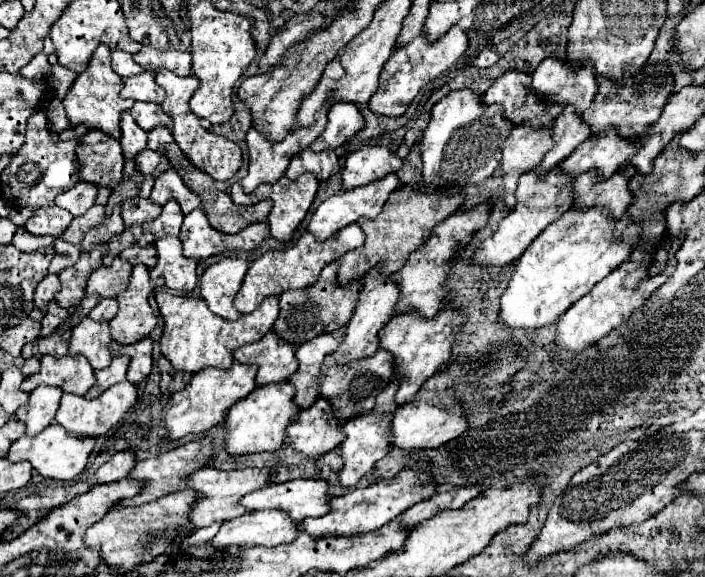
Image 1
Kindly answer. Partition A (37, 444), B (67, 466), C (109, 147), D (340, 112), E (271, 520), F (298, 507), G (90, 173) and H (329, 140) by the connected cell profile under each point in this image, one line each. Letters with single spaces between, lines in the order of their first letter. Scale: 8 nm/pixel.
A B
C G
D H
E
F

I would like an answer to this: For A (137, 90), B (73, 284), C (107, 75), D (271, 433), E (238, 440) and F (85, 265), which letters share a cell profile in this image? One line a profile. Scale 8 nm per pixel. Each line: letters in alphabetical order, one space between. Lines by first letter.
A
B F
C
D E

